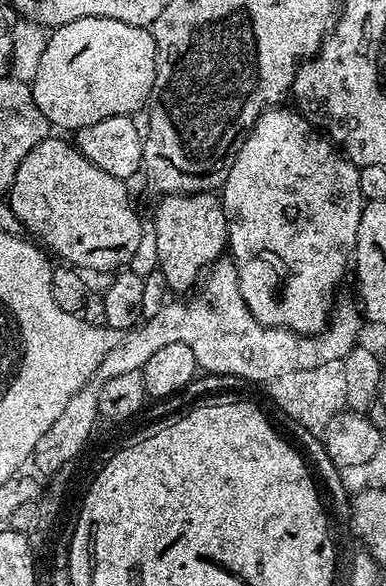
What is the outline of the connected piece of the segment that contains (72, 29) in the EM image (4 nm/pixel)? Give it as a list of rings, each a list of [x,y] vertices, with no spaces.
[[[82,18],[50,31],[45,50],[37,64],[36,76],[29,83],[37,108],[52,127],[68,132],[97,124],[109,116],[134,115],[146,107],[155,79],[155,35],[146,26],[125,24],[108,18]]]

